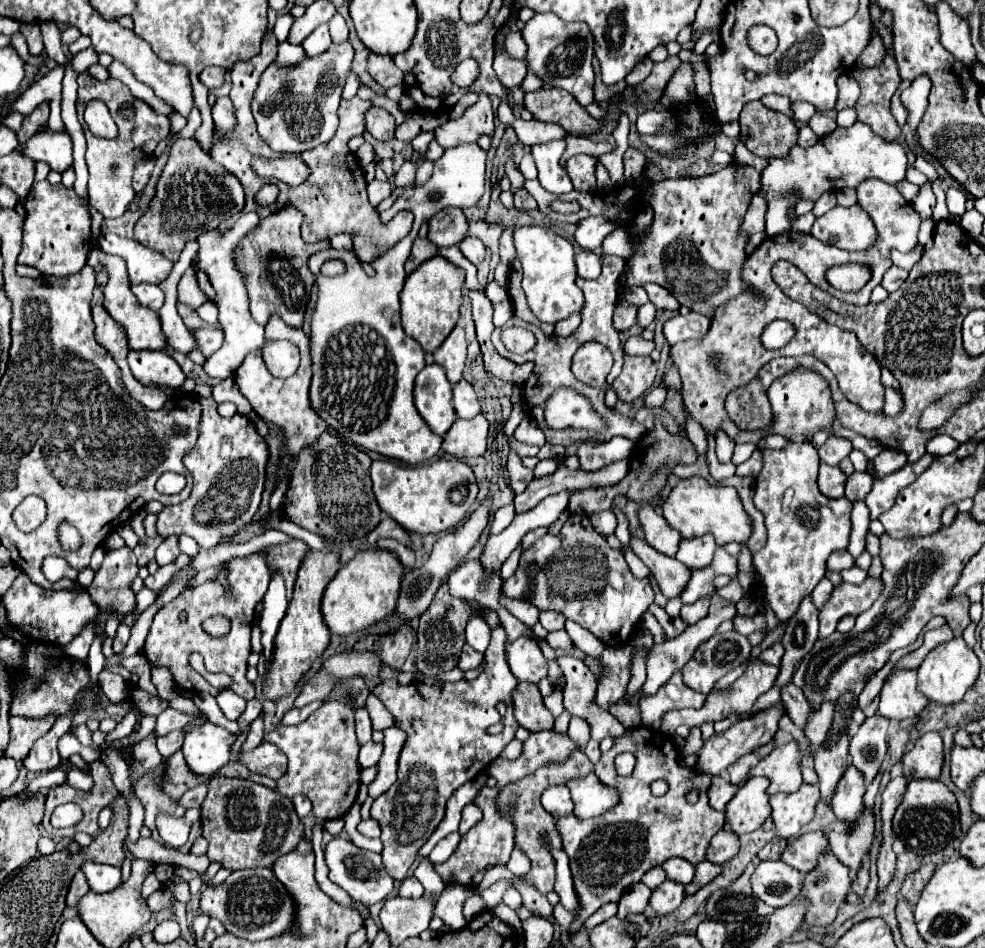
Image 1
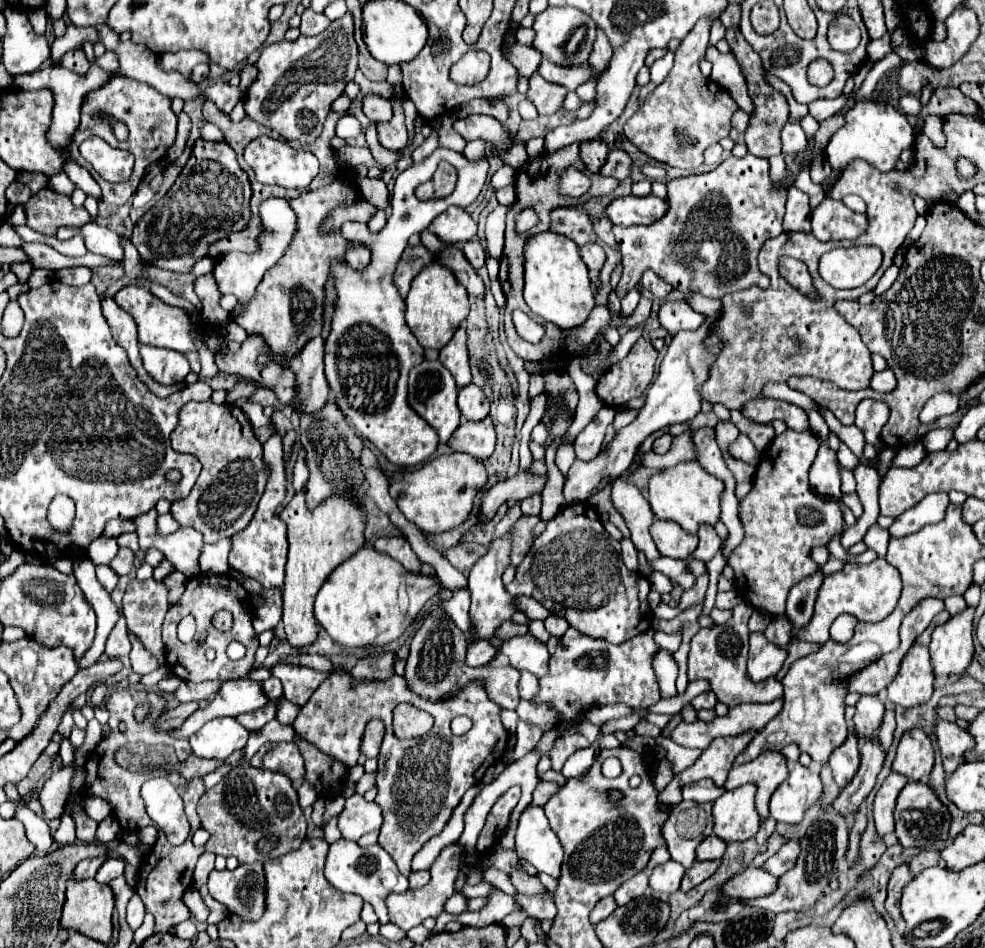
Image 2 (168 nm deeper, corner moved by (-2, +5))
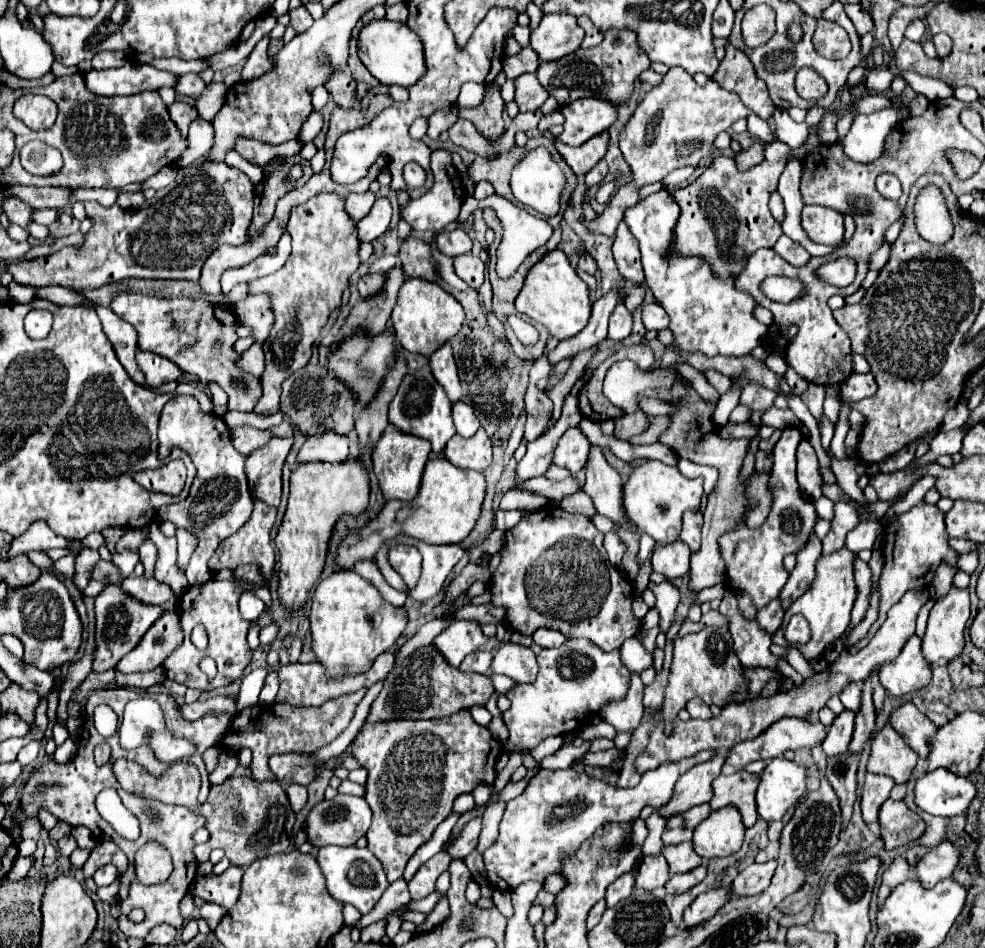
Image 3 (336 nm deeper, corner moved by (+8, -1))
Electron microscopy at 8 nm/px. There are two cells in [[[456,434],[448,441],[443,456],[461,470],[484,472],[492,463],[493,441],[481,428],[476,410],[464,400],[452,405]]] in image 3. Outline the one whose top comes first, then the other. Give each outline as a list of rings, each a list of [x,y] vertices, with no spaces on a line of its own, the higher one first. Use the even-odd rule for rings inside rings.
[[[464,400],[453,403],[451,412],[456,434],[460,437],[469,439],[475,435],[478,429],[481,429],[476,410],[470,404],[465,403]]]
[[[481,428],[469,439],[455,434],[446,444],[443,456],[458,469],[484,472],[492,463],[492,449],[491,436]]]

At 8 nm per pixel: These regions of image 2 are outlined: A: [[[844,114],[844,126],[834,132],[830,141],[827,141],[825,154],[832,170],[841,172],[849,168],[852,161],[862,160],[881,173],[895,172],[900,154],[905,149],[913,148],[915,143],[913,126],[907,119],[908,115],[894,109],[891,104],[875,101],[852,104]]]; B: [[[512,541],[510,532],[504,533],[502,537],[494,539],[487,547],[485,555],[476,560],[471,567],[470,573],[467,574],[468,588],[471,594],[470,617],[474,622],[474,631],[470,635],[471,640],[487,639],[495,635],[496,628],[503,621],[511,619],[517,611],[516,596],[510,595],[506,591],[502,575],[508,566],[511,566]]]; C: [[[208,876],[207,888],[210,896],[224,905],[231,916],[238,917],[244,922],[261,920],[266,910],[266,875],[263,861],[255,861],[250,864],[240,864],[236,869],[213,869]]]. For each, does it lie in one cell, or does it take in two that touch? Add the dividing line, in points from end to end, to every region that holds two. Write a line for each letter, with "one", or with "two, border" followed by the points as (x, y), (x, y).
A: one
B: one
C: one

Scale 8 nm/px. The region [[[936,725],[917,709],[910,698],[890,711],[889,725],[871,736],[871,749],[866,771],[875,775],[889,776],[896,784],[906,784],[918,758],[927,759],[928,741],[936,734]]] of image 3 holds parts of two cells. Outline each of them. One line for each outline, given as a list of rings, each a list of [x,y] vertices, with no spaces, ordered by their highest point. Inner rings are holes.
[[[910,698],[890,711],[889,727],[892,727],[909,747],[922,759],[929,753],[928,741],[936,734],[936,725],[917,709]]]
[[[889,725],[871,736],[871,743],[866,771],[889,776],[896,784],[906,784],[919,758],[916,751]]]

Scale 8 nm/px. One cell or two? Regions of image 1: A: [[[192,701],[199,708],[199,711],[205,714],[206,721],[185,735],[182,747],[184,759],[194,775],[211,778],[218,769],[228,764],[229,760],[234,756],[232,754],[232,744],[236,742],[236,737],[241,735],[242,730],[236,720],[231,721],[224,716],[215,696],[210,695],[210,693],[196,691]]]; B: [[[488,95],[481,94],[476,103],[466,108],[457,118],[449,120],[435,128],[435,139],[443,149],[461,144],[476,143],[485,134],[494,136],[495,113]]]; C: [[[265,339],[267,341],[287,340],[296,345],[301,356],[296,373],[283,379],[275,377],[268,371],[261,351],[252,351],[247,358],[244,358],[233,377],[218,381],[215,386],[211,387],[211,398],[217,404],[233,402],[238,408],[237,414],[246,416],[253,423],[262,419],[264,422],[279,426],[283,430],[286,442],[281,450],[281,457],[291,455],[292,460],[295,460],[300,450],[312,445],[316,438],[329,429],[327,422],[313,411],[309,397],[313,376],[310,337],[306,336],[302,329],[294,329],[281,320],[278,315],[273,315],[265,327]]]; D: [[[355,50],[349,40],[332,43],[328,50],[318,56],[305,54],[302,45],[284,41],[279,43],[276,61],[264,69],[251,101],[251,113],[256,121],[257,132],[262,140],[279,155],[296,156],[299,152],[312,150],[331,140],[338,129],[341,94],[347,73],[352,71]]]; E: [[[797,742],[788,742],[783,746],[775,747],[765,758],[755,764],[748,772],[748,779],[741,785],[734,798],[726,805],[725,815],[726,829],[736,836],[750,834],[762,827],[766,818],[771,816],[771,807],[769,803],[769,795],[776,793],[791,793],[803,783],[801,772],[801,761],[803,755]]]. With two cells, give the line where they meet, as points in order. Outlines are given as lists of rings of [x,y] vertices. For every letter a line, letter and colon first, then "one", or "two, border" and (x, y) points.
A: two, border (206, 720), (225, 727), (237, 736)
B: one
C: two, border (233, 377), (232, 379), (237, 388), (259, 418)
D: two, border (306, 54), (295, 64), (280, 65), (275, 62)
E: two, border (748, 778), (763, 776), (768, 781), (766, 789), (768, 795)

